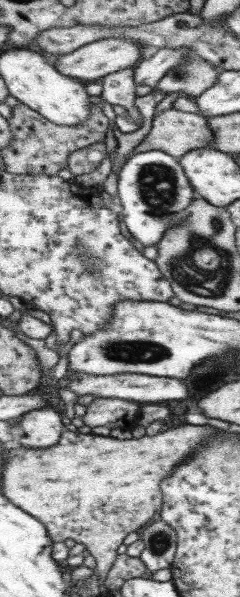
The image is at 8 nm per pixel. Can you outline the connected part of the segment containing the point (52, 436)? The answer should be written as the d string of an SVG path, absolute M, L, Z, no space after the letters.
M52 405L24 413L18 423L24 431L19 442L29 449L53 447L63 433L61 429L66 429L62 417L63 414Z

